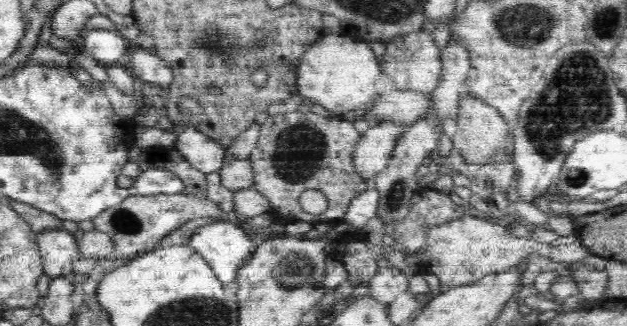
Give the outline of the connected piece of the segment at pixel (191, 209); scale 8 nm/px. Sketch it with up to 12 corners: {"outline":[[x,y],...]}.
{"outline":[[173,145],[142,151],[122,172],[179,175],[187,192],[127,197],[91,220],[128,261],[188,220],[224,216],[206,174]]}

